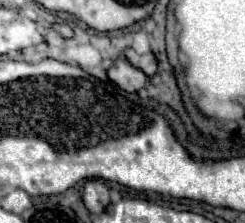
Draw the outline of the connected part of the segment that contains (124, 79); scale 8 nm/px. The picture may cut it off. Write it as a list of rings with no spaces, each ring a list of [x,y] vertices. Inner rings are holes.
[[[116,58],[112,62],[112,66],[108,68],[108,78],[128,94],[138,92],[140,88],[144,88],[146,82],[146,74],[136,68],[130,68],[130,64],[126,64],[126,60],[122,58]]]

